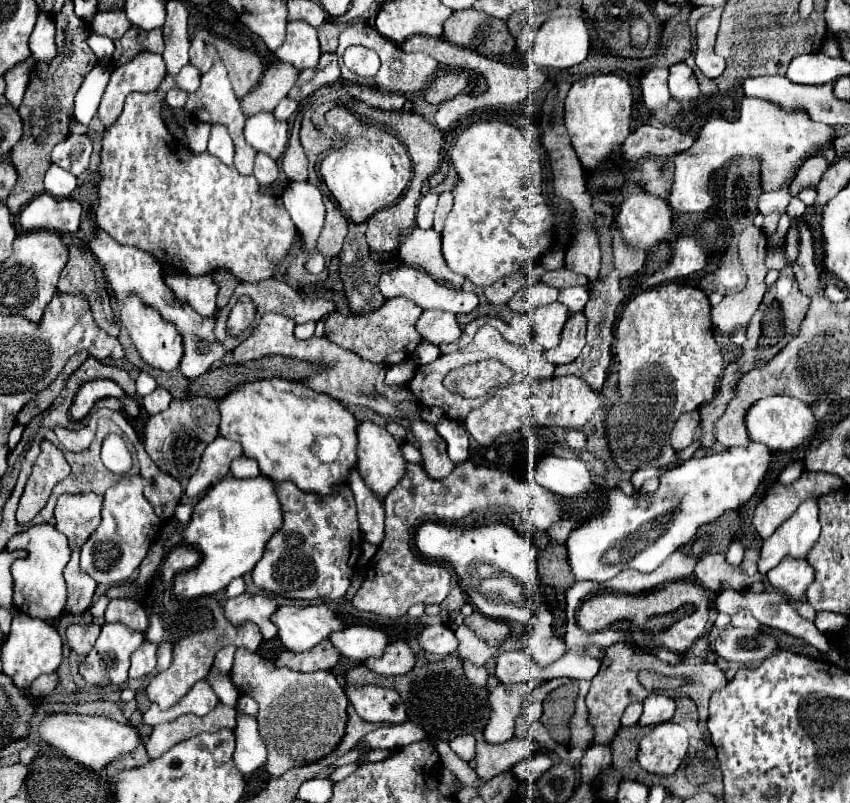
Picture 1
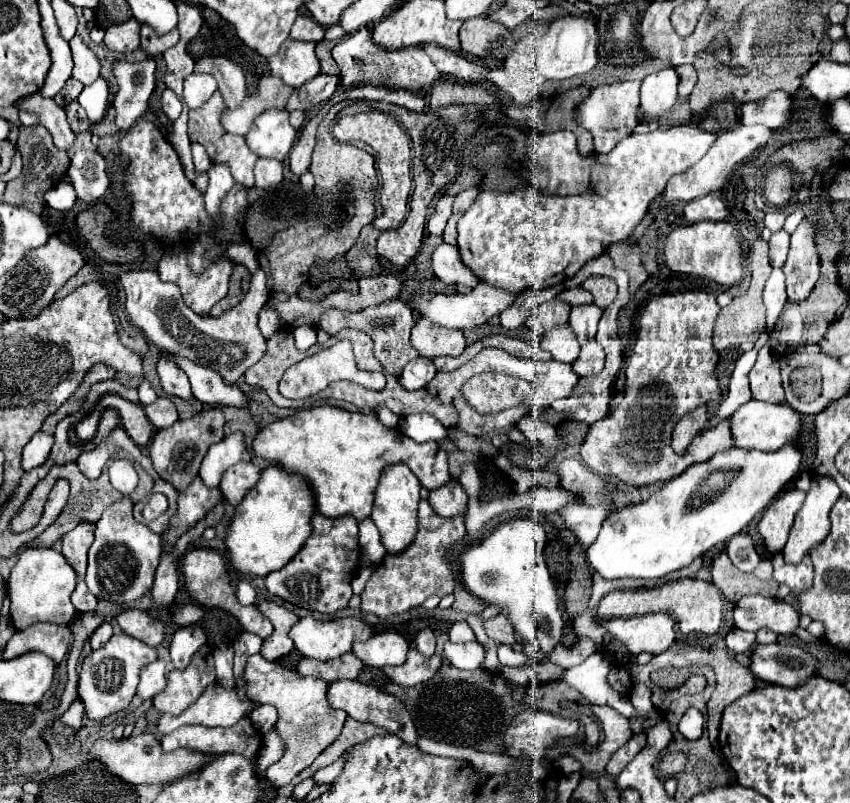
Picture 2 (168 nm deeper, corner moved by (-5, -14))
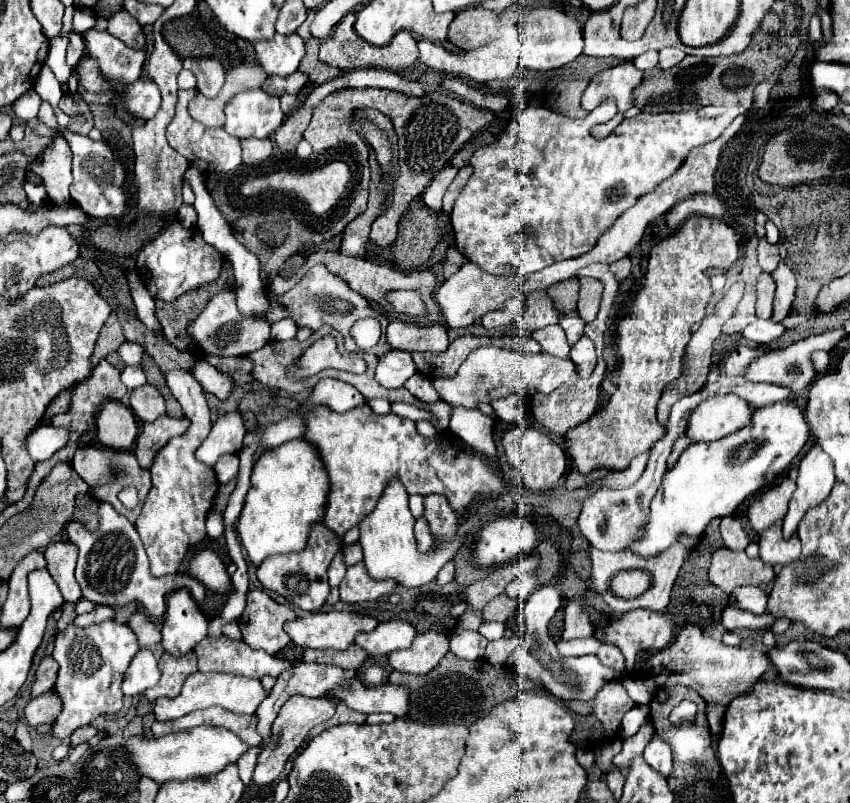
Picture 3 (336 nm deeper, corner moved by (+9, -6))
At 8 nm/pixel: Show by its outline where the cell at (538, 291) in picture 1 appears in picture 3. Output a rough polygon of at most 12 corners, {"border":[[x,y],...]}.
{"border":[[545,291],[525,297],[517,325],[535,331],[559,321],[559,311]]}

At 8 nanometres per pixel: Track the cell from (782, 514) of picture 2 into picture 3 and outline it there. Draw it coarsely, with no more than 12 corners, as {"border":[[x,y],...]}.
{"border":[[791,479],[757,497],[747,511],[761,533],[787,513],[795,491]]}

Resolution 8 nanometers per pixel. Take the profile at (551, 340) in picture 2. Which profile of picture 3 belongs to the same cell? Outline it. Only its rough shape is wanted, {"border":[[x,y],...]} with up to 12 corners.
{"border":[[561,325],[533,331],[545,353],[569,357],[569,341]]}

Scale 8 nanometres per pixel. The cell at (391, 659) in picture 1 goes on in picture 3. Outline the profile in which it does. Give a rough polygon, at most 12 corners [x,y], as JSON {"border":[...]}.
{"border":[[427,631],[389,653],[395,671],[425,675],[449,651],[447,635]]}

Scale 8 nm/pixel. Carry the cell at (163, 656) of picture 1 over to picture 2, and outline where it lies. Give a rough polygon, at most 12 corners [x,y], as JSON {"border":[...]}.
{"border":[[183,627],[173,635],[171,661],[187,667],[207,643],[203,627]]}

